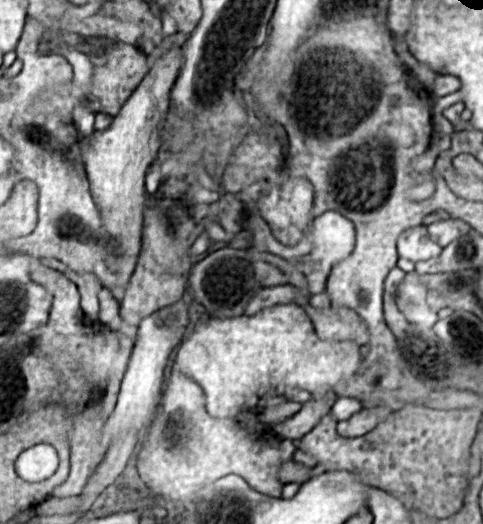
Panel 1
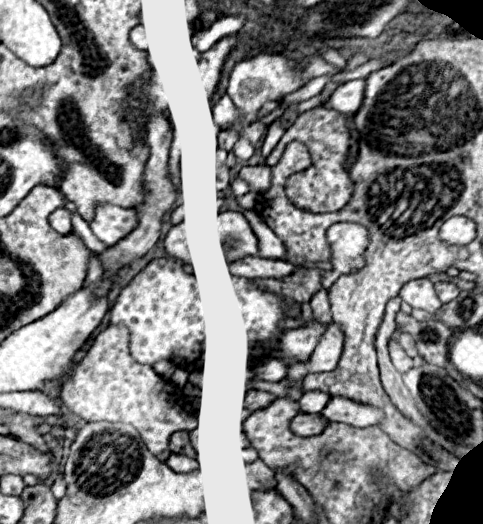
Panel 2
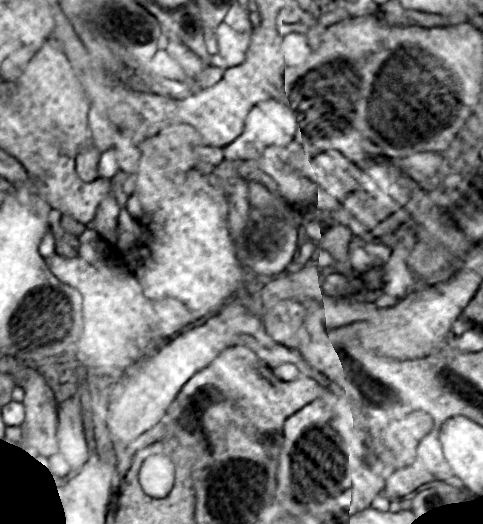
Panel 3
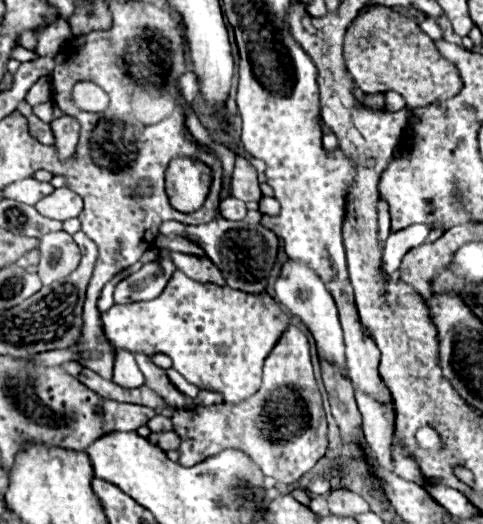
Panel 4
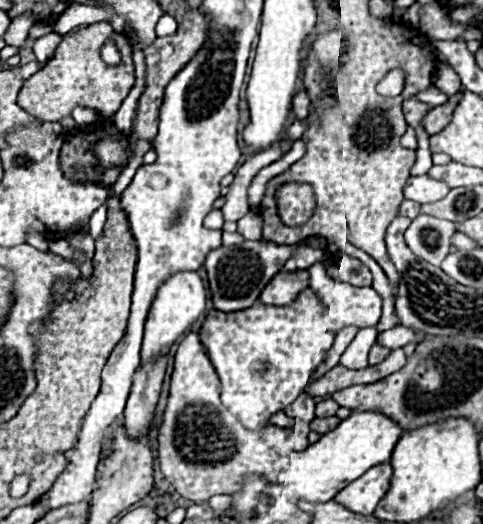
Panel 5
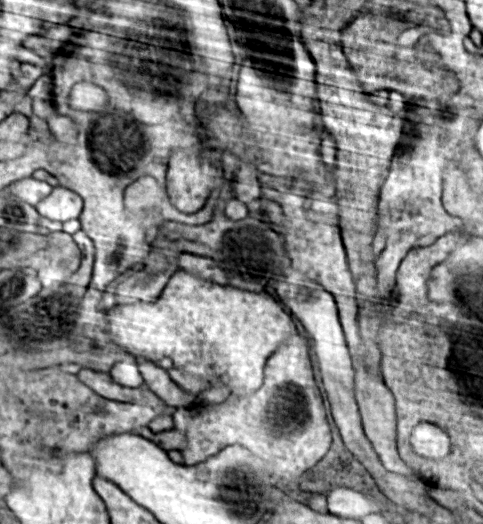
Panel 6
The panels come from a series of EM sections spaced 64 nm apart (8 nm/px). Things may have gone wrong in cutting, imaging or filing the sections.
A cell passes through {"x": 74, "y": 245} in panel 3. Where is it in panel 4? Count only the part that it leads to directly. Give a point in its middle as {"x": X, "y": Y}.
{"x": 170, "y": 441}

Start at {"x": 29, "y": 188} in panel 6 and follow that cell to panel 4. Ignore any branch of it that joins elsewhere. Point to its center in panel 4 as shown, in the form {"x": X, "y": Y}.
{"x": 28, "y": 192}

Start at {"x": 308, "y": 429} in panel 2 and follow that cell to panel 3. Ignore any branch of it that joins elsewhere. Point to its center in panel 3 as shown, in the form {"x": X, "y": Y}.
{"x": 87, "y": 159}

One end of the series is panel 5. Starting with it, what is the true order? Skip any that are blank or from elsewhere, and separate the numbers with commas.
5, 4, 6, 1, 3, 2

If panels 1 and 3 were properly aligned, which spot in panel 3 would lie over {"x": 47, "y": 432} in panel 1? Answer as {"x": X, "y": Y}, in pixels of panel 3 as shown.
{"x": 182, "y": 456}

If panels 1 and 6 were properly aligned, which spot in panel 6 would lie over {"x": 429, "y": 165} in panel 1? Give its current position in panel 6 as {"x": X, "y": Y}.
{"x": 52, "y": 126}

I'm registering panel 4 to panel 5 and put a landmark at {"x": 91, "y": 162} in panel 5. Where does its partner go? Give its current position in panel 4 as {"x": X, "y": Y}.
{"x": 390, "y": 145}

